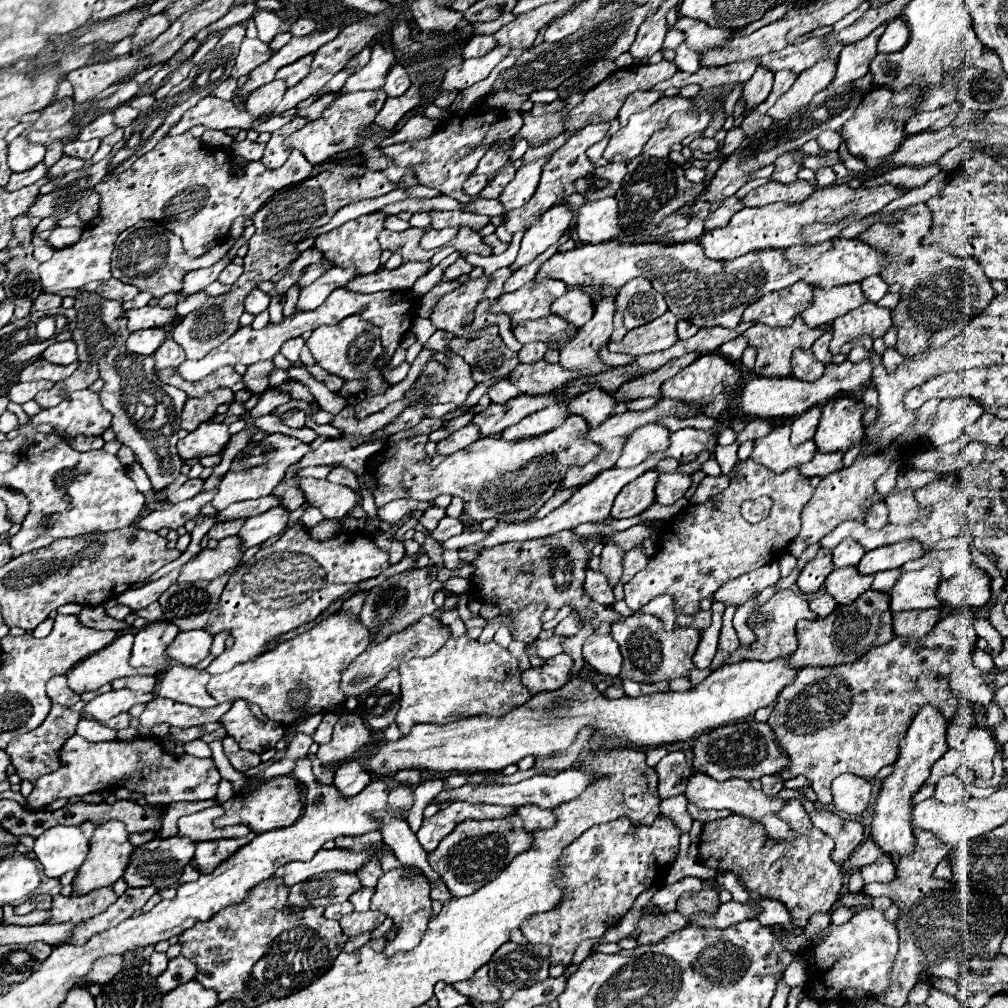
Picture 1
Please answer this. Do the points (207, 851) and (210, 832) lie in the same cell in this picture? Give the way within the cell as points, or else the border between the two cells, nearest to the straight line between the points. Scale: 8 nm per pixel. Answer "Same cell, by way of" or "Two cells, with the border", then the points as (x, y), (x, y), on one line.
Two cells, with the border (196, 843), (209, 840), (244, 838), (245, 836), (249, 835), (249, 832), (252, 831)

